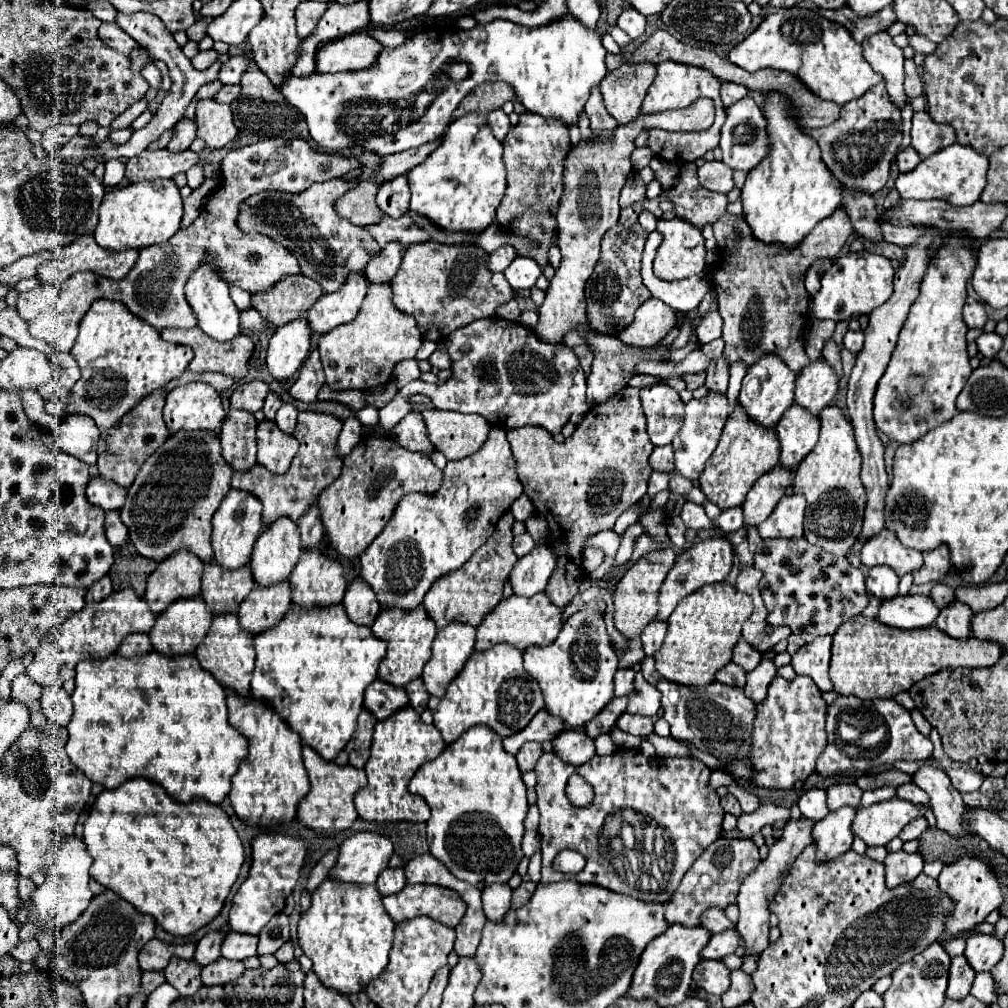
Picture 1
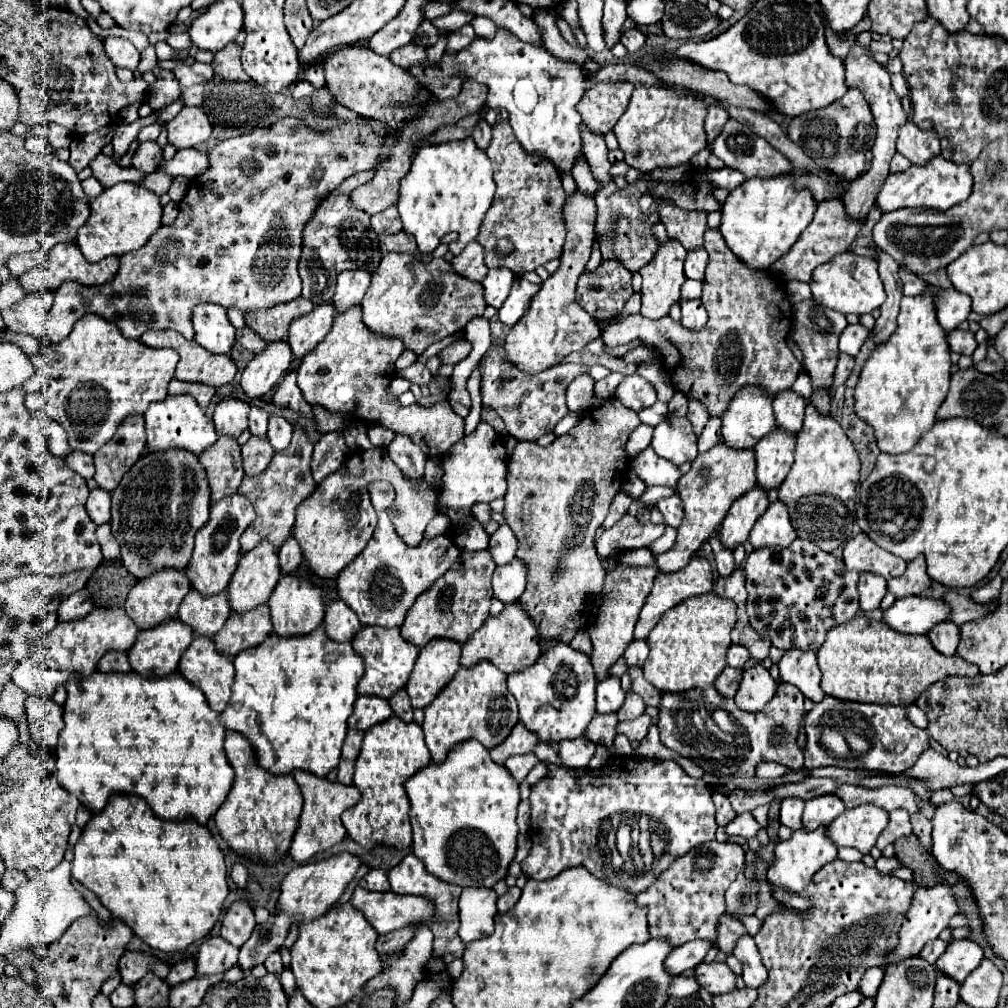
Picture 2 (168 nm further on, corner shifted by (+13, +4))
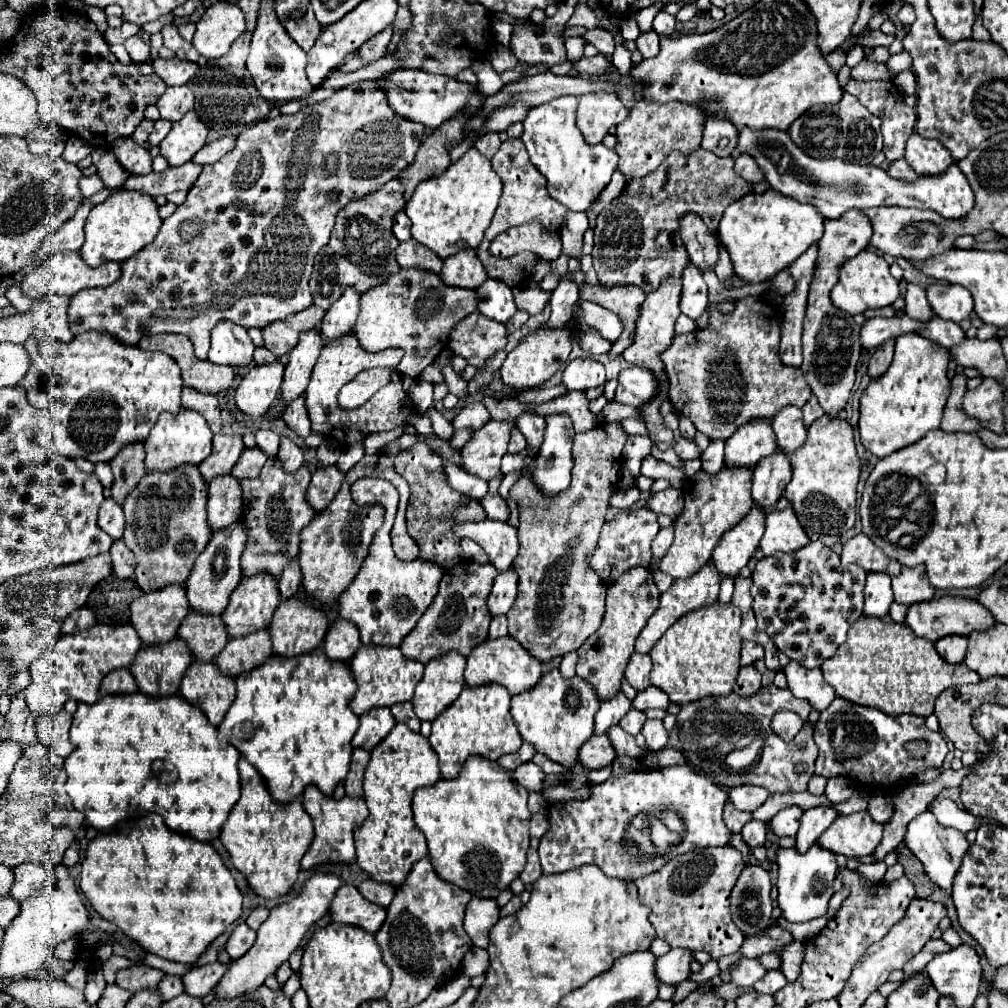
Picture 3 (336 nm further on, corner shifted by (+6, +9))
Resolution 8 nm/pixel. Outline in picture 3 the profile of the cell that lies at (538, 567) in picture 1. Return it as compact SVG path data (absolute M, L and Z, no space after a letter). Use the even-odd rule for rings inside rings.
M508 568L506 572L500 572L494 580L492 592L488 596L488 610L494 616L506 614L514 604L516 594L518 594L518 574L514 568Z

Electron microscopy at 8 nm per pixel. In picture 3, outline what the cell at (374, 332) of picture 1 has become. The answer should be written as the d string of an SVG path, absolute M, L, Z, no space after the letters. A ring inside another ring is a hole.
M348 332L340 336L340 340L332 340L326 344L322 350L312 376L310 384L306 388L306 408L312 420L312 430L318 430L326 436L336 438L342 446L350 446L354 442L362 442L368 434L374 432L384 432L384 430L394 430L396 426L402 426L408 422L408 418L414 414L414 404L410 402L408 394L402 390L402 378L394 372L392 382L388 382L384 388L380 388L366 404L354 410L344 410L338 406L338 392L344 384L348 384L358 372L376 368L376 366L388 366L394 370L402 360L402 352L398 348L388 348L382 352L368 352L360 346L358 338L354 332Z

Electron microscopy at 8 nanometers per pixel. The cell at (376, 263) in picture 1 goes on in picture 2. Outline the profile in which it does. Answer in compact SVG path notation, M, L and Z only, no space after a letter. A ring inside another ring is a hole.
M343 271L341 275L337 275L337 287L333 295L335 313L345 313L361 305L361 299L369 289L369 283L371 283L369 271Z

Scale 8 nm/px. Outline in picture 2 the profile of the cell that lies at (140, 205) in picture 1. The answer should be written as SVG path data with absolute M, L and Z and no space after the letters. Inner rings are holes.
M117 183L91 201L91 215L79 229L77 245L89 263L97 263L111 255L121 257L149 241L149 237L161 227L161 211L159 197L149 189L137 187L135 183Z

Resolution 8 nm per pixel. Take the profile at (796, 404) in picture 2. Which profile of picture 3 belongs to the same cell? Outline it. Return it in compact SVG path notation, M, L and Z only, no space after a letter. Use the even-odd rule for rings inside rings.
M784 406L772 418L772 428L778 448L786 454L792 454L806 440L806 426L802 422L802 410L798 406Z

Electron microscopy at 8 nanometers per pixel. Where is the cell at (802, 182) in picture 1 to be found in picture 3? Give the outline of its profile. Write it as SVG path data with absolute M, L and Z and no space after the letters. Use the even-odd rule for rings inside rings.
M770 188L764 194L748 192L732 202L720 220L718 236L730 252L734 274L746 282L764 282L788 268L788 264L806 252L810 244L820 240L824 220L826 218L820 216L812 204L800 204Z

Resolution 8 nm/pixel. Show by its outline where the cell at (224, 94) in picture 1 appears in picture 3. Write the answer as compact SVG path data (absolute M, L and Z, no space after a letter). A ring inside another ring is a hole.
M172 86L172 88L166 88L164 96L160 96L156 106L160 110L160 118L176 122L188 110L194 108L194 94L188 86Z

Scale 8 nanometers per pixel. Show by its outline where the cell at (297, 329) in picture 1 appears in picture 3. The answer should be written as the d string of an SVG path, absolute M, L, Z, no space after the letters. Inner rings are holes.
M276 358L272 364L254 366L236 388L236 406L238 410L250 416L262 416L274 402L286 364Z

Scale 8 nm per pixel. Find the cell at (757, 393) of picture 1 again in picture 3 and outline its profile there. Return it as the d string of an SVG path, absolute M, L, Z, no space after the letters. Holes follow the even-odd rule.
M754 418L736 428L726 440L726 464L754 466L760 458L776 452L776 436L770 418Z

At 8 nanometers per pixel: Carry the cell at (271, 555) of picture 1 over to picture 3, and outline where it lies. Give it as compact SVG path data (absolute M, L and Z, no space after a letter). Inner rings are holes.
M266 572L246 576L230 596L230 602L222 614L230 636L254 632L268 626L272 612L280 604L278 580Z

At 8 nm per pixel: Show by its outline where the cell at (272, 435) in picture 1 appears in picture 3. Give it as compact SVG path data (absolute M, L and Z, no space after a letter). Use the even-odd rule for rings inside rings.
M258 446L246 448L240 454L236 466L232 468L232 476L240 478L240 480L244 480L244 478L256 478L260 474L260 470L262 470L262 466L264 466L266 460L268 460L268 456Z

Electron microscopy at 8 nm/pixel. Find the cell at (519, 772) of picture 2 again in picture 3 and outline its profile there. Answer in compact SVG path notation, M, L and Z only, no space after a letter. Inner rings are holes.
M524 762L520 764L514 772L512 778L520 784L524 784L524 788L528 788L530 792L542 792L542 780L544 780L544 772L540 766L536 766L534 762Z

